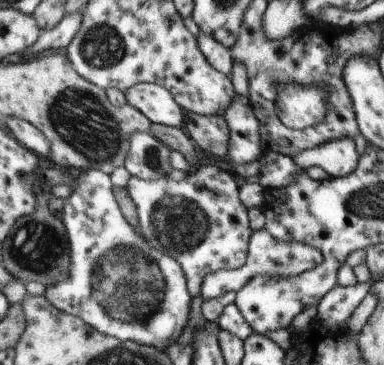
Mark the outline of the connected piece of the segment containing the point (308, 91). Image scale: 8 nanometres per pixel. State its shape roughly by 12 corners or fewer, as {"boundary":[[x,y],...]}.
{"boundary":[[285,84],[277,116],[301,129],[325,120],[325,90]]}

